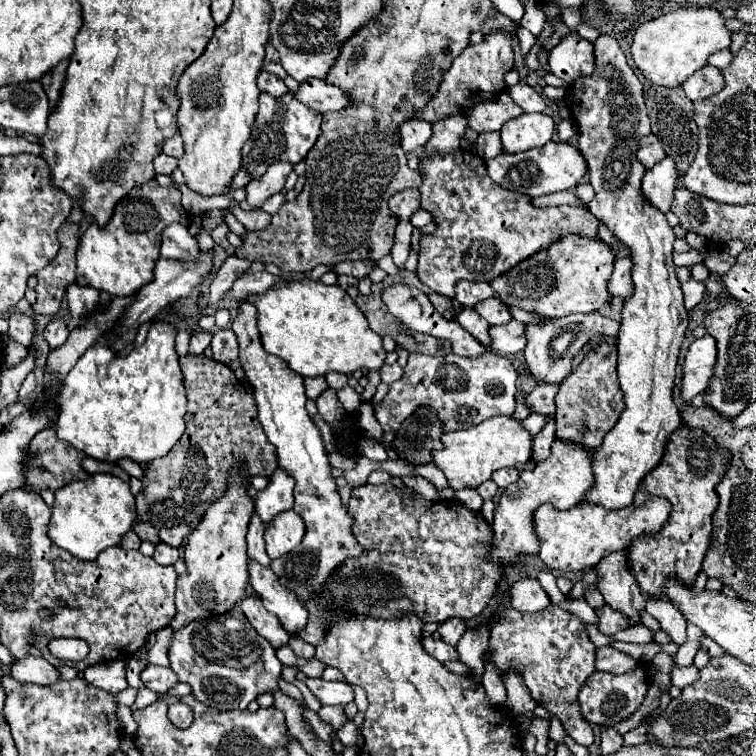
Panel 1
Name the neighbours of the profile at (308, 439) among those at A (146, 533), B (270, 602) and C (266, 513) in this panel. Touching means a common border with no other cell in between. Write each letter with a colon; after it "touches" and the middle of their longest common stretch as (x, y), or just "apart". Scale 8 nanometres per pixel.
A: apart
B: touches (285, 586)
C: touches (294, 484)

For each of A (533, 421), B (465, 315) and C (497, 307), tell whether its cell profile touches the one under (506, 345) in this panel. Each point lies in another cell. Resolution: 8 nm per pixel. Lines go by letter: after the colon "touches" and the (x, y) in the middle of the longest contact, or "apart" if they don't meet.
A: apart
B: touches (488, 335)
C: touches (500, 324)

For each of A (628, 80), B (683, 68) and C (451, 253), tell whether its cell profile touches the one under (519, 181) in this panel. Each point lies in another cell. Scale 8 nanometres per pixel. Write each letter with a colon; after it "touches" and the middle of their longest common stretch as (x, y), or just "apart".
A: touches (584, 158)
B: apart
C: touches (501, 184)

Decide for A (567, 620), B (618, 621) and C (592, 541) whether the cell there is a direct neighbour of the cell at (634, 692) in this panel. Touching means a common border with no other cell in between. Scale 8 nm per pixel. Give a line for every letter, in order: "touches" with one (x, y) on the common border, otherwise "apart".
A: touches (577, 696)
B: apart
C: apart

